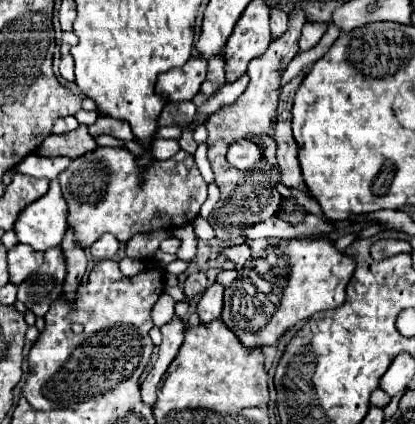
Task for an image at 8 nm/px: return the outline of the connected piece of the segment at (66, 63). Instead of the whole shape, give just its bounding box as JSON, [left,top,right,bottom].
[59,53,75,81]

